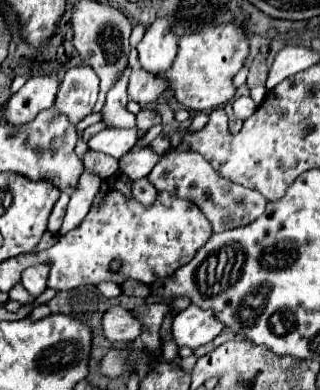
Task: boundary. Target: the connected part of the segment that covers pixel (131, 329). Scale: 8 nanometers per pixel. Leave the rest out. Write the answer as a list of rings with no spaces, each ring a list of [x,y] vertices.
[[[113,307],[113,311],[105,313],[103,331],[111,343],[125,343],[135,341],[141,335],[143,325],[139,323],[139,319],[133,317],[131,311],[123,307]]]

